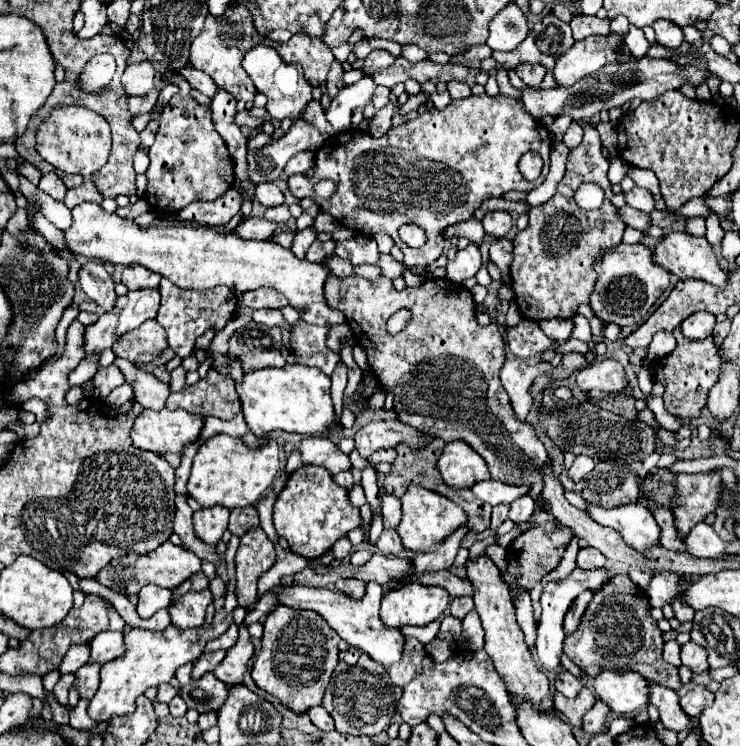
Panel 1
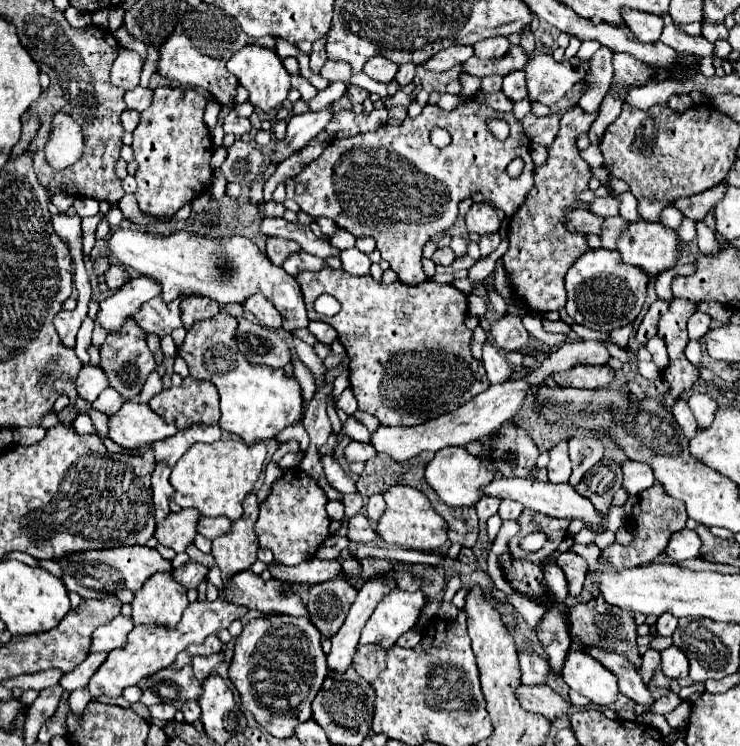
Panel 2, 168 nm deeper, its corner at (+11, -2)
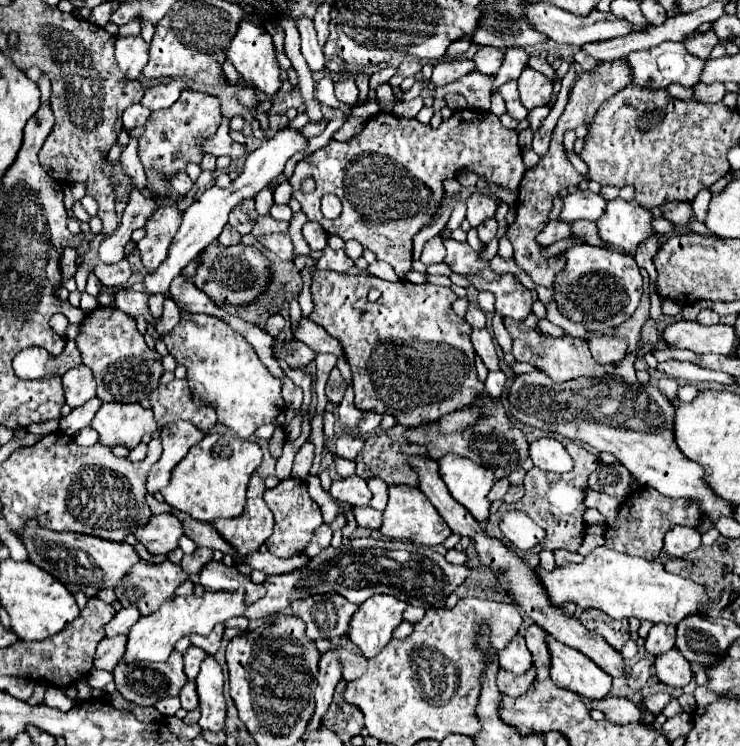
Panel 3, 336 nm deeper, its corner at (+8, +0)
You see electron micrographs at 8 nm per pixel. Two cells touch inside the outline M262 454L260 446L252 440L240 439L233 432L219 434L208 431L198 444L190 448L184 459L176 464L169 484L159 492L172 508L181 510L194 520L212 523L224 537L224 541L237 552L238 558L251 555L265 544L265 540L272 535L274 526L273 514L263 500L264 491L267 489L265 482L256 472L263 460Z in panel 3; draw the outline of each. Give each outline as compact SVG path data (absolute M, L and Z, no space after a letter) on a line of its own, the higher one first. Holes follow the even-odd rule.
M208 431L198 444L190 448L184 459L176 464L169 484L160 489L159 492L164 496L164 501L172 508L181 510L194 520L212 523L217 519L236 518L246 507L248 482L252 473L259 468L263 460L262 454L260 446L252 440L240 439L233 432L219 434L219 432Z
M254 471L247 486L246 507L240 516L230 519L217 519L212 522L224 541L237 552L238 558L258 551L265 540L272 535L274 517L263 500L264 479Z

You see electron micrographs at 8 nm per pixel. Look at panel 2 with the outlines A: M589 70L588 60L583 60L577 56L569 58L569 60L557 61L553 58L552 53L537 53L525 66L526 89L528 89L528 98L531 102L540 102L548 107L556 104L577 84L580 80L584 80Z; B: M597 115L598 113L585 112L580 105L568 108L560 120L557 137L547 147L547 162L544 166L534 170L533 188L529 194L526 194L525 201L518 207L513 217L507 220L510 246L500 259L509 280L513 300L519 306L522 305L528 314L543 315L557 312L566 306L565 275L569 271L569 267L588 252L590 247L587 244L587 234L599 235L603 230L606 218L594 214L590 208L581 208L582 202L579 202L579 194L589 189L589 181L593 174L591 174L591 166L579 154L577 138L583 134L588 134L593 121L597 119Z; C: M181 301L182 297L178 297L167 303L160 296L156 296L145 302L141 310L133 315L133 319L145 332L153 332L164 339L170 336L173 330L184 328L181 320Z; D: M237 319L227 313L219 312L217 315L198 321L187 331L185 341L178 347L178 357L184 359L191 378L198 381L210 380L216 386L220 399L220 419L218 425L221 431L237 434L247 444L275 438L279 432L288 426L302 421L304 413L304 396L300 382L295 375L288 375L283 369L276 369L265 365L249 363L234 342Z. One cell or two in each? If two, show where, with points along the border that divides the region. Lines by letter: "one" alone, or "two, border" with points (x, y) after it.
A: one
B: two, border (580, 207), (572, 209), (566, 215), (567, 220), (565, 224), (571, 230), (586, 235)
C: one
D: one

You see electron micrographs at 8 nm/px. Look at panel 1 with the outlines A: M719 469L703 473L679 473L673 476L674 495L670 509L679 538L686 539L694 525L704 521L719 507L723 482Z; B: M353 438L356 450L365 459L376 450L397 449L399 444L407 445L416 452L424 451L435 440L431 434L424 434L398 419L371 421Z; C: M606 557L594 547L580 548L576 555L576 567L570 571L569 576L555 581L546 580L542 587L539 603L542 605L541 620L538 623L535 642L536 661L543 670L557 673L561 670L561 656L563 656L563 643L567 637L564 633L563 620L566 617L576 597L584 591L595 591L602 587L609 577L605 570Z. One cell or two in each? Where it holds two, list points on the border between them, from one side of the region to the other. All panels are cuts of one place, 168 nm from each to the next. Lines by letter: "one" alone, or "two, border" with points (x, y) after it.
A: one
B: one
C: two, border (577, 567), (583, 569), (604, 567)

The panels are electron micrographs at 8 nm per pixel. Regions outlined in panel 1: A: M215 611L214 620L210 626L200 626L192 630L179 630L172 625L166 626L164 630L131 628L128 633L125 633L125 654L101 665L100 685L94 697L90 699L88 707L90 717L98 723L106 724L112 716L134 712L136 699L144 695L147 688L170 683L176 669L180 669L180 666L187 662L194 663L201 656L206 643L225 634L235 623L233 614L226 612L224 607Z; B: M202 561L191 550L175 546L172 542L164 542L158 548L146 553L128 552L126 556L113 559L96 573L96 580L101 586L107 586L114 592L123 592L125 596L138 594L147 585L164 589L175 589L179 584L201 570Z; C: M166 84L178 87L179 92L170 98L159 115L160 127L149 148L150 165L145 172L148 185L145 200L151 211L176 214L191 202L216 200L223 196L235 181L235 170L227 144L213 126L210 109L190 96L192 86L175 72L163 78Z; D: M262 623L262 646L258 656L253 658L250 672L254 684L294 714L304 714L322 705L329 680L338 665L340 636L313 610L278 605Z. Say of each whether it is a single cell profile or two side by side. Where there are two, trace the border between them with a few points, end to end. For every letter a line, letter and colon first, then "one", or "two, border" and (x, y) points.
A: one
B: one
C: one
D: one

